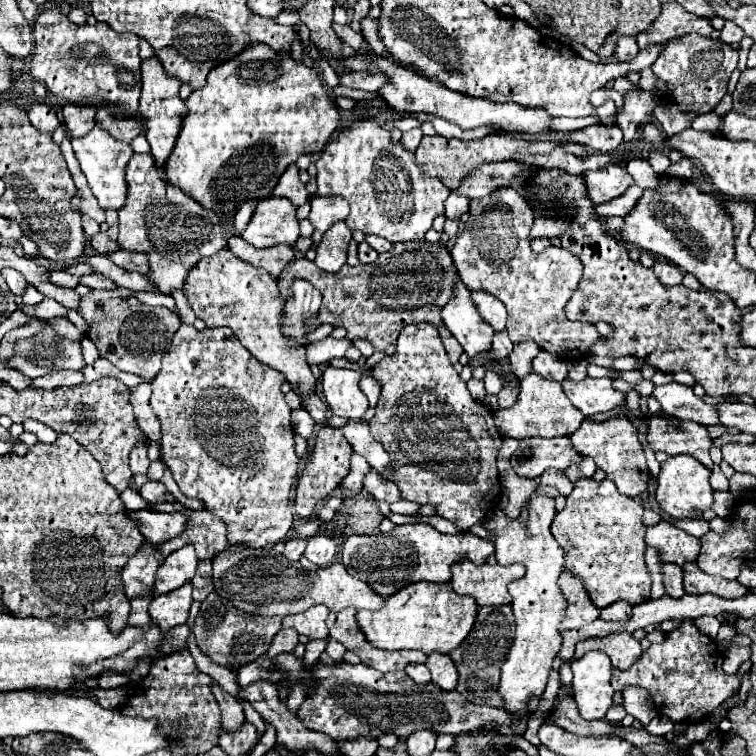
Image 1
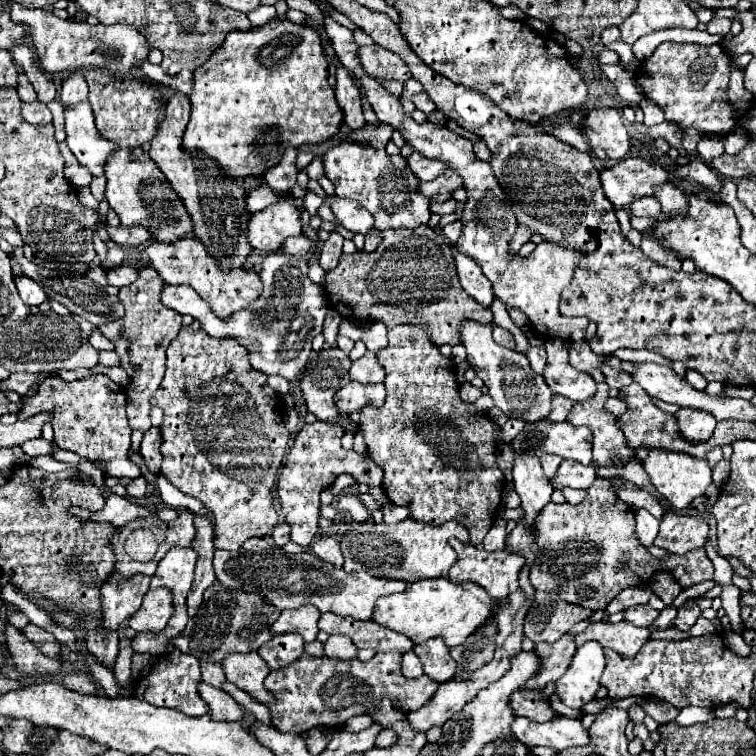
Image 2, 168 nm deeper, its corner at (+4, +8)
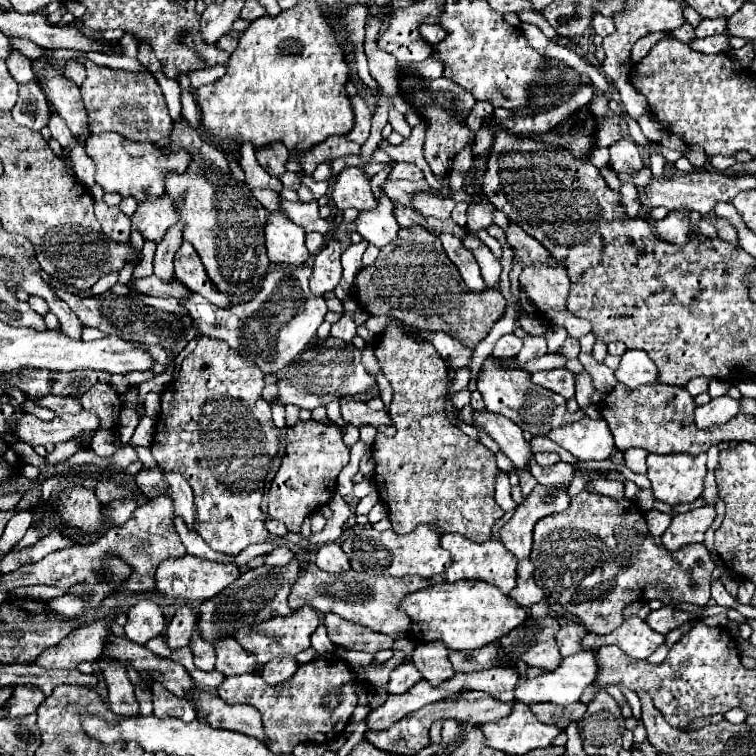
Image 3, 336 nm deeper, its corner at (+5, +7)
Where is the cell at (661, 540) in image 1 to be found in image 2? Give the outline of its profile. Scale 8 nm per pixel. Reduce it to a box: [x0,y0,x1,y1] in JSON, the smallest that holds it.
[654,514,708,554]

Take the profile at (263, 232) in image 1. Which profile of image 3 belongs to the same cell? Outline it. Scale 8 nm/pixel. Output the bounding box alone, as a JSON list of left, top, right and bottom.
[265,213,311,265]

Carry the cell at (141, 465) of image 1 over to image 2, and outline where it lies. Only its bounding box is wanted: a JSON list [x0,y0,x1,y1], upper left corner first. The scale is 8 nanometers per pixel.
[98,278,182,432]

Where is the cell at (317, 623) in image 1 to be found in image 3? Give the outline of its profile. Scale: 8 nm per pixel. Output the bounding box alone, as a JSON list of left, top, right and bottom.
[235,605,319,671]

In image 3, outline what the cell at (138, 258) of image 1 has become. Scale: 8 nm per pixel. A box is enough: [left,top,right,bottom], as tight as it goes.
[175,241,229,307]

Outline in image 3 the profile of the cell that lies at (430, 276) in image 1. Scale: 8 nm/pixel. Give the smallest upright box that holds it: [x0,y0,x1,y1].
[353,225,507,347]

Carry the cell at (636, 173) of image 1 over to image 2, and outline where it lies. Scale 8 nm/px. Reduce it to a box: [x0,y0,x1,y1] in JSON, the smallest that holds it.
[655,184,688,216]

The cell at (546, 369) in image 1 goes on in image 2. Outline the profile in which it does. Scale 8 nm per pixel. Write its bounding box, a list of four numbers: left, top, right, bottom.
[526,346,546,374]

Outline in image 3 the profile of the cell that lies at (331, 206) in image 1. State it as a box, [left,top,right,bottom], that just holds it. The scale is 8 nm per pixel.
[357,191,399,247]

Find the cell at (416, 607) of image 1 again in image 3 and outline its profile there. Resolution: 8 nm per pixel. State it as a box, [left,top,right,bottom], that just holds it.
[401,581,529,651]

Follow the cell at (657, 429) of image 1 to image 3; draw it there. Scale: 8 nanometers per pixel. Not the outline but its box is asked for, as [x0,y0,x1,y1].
[695,395,741,429]

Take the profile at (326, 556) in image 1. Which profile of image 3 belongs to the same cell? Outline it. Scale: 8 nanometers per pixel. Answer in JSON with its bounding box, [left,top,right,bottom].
[315,543,351,573]

